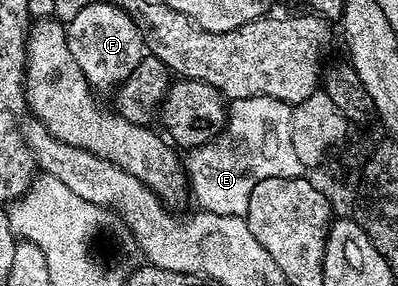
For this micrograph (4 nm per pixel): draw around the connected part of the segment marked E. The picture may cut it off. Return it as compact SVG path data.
M257 95L235 99L227 108L224 129L205 144L190 151L185 171L192 198L202 211L246 217L249 197L258 182L267 178L300 179L305 172L293 147L292 105Z

